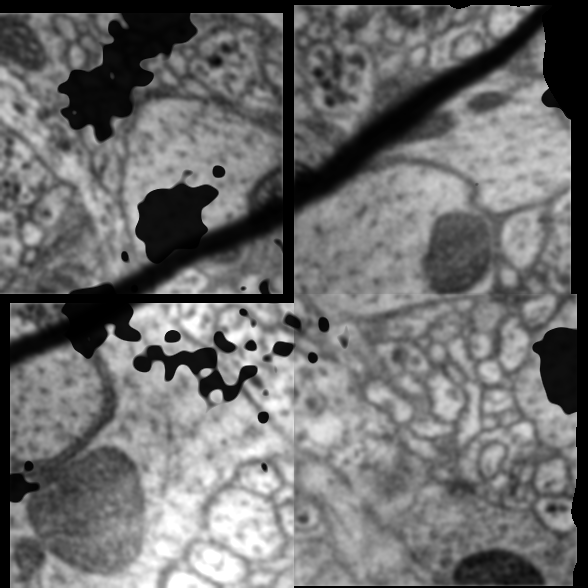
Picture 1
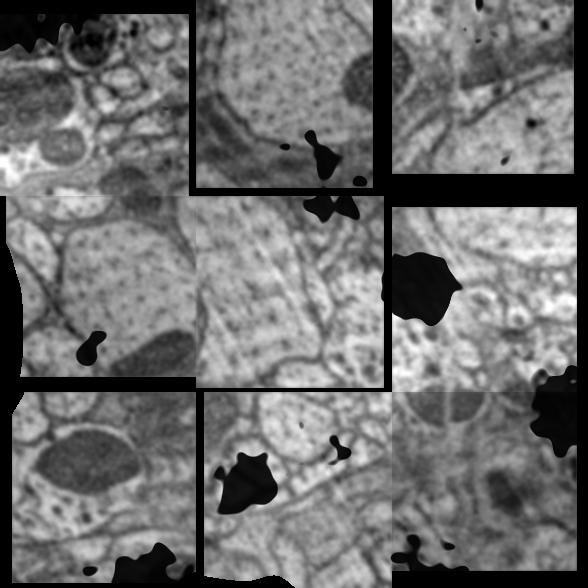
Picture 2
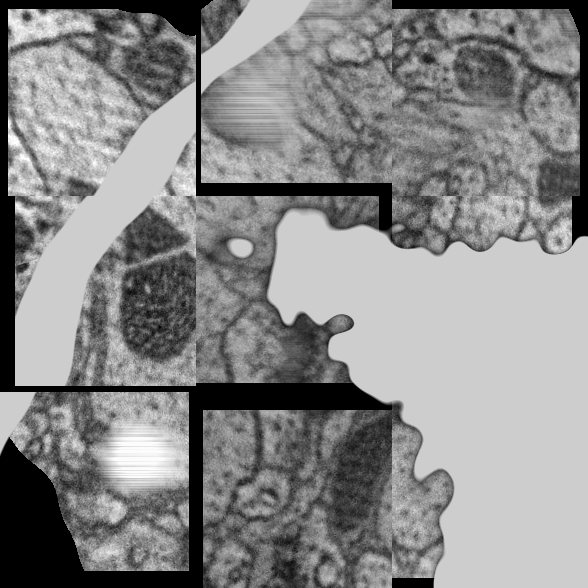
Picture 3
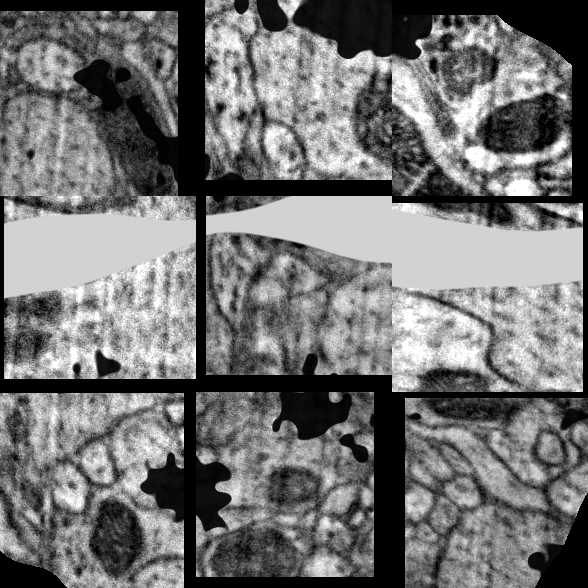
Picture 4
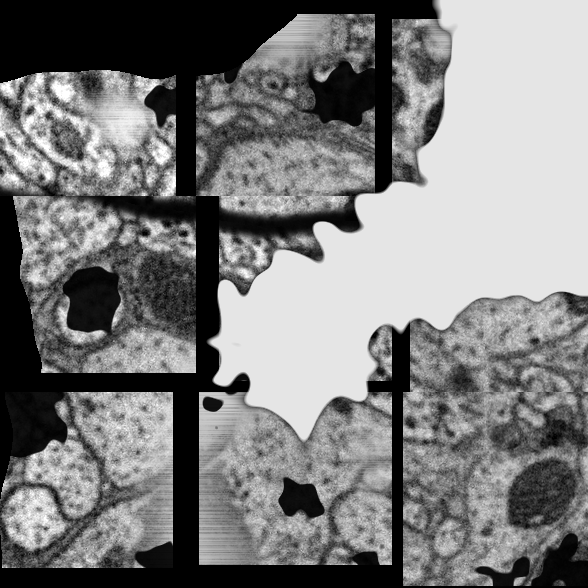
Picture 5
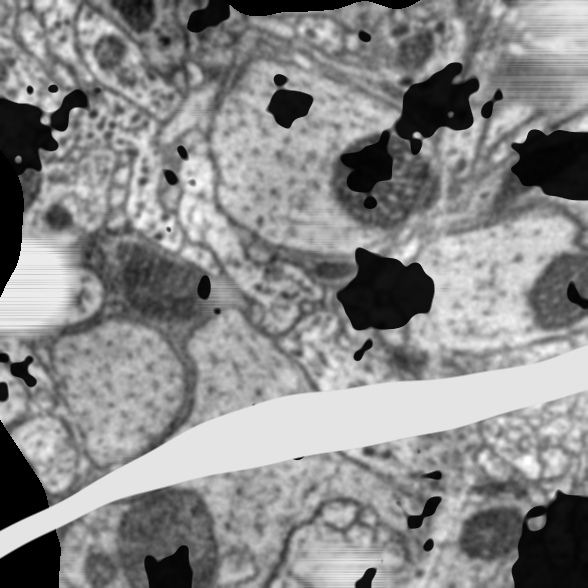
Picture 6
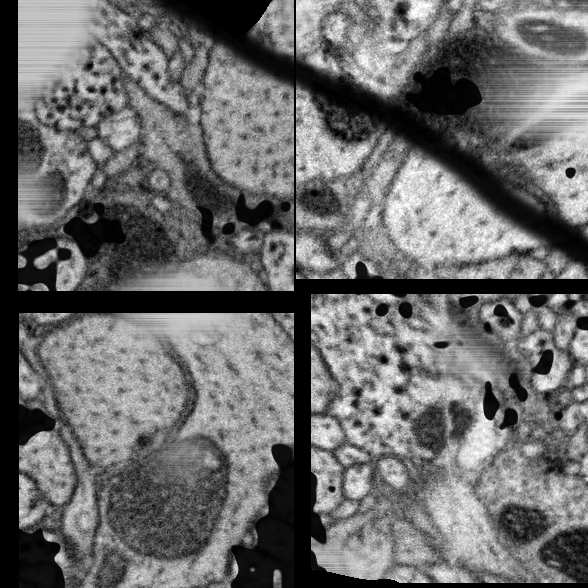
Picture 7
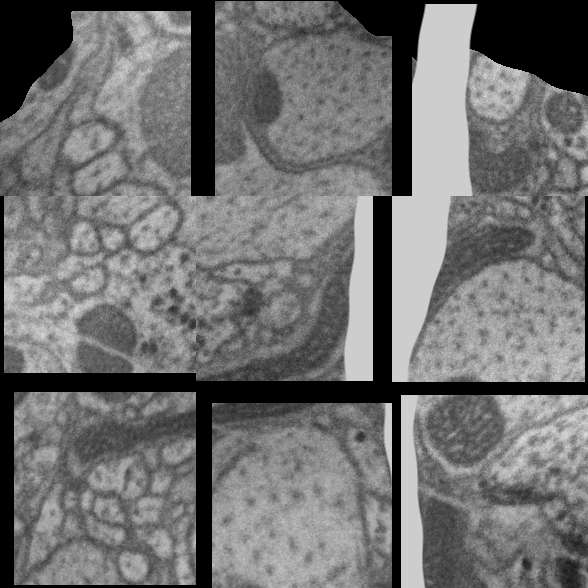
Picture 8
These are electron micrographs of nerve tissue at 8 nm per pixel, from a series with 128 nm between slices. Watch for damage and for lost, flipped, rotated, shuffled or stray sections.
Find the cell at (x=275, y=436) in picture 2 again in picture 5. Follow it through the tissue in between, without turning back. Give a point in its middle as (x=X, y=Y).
(x=387, y=537)

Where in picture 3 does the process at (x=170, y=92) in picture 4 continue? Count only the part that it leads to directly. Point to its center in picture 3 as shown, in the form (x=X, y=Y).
(x=271, y=491)

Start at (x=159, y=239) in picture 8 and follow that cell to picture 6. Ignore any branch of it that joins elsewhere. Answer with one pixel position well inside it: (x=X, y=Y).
(x=340, y=514)

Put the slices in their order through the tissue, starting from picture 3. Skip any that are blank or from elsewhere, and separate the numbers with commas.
3, 4, 5, 6, 1, 7, 8, 2

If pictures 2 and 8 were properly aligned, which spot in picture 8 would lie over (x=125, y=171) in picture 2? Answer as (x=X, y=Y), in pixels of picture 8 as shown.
(x=524, y=155)

